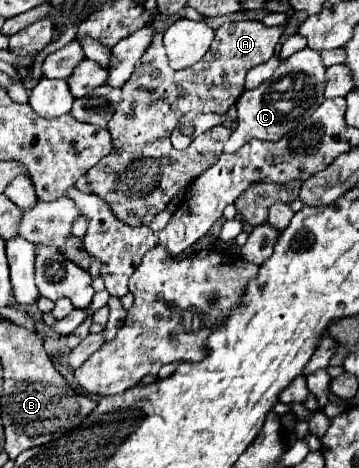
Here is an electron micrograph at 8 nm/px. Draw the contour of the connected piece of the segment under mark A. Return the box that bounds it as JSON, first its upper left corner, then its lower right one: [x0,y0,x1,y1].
[86,22,282,228]

